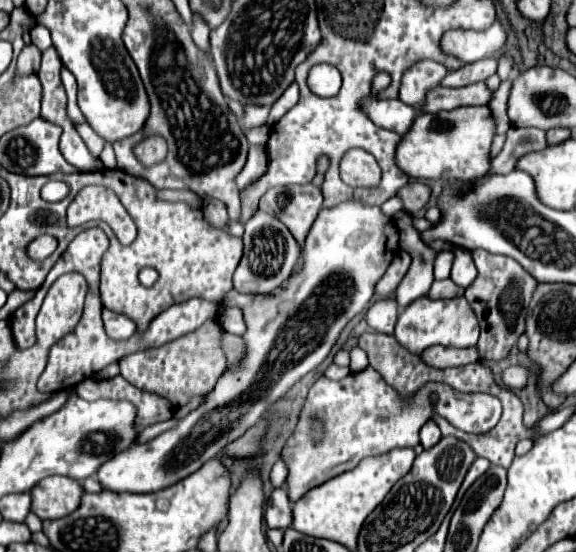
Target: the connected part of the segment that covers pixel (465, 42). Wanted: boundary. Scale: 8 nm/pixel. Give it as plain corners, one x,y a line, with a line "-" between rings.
499,18
483,32
457,28
457,30
445,32
441,40
443,52
461,60
463,64
467,64
469,60
495,56
505,44
507,44
507,32

